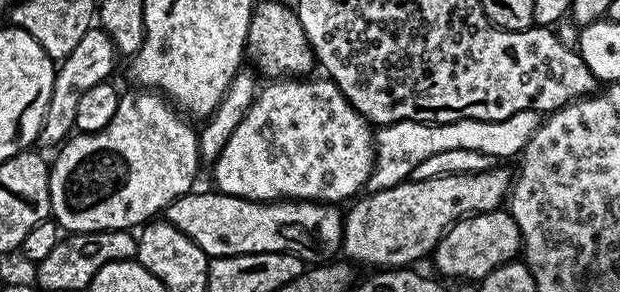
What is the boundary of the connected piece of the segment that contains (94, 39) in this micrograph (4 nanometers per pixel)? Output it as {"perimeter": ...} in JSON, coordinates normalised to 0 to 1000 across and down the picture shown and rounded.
{"perimeter":[[[150,99],[139,113],[139,127],[132,127],[132,140],[126,140],[126,154],[108,195],[95,205],[84,342],[65,445],[66,493],[73,490],[82,510],[90,510],[118,459],[126,387],[126,332],[132,332],[132,318],[139,318],[139,305],[147,305],[150,291],[169,281],[179,260],[174,253],[187,229],[187,202],[190,205],[190,178],[179,127],[165,99]]]}

